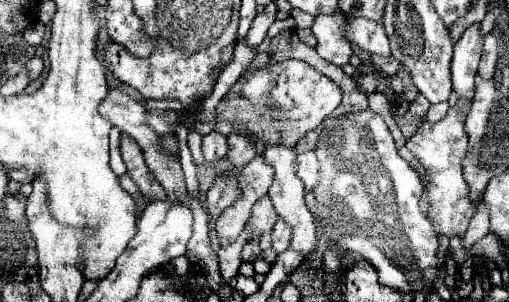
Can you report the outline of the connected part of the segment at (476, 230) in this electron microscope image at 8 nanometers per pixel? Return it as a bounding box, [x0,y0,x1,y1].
[462,199,488,249]

